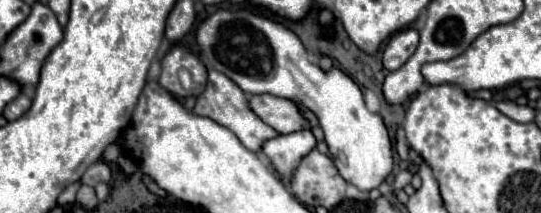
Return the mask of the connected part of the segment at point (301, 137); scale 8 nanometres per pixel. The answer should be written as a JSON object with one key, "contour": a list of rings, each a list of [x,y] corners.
{"contour":[[[300,130],[292,134],[282,134],[264,144],[262,154],[272,162],[272,166],[284,176],[284,184],[292,178],[300,160],[316,146],[316,138],[310,130]]]}

